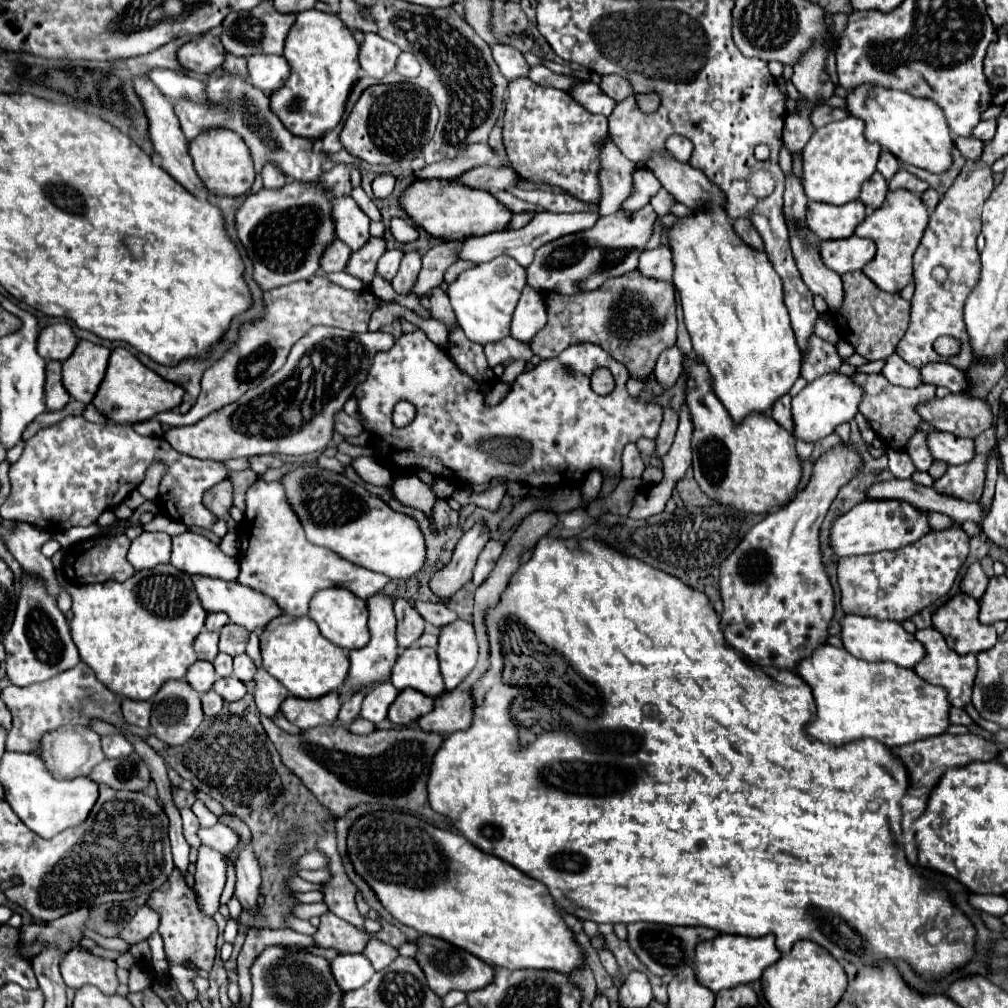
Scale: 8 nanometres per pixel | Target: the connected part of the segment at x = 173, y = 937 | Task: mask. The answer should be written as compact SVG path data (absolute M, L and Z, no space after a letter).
M174 870L172 876L168 876L166 884L162 884L152 896L146 900L146 904L160 914L160 936L164 938L164 950L166 958L170 964L184 964L184 962L194 962L202 970L210 970L214 964L216 956L216 936L218 936L218 926L214 918L208 918L200 914L194 892L188 888L184 876L180 870Z

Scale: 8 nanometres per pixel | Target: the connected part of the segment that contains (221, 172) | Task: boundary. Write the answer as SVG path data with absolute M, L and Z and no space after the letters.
M218 128L216 132L208 130L208 132L200 134L194 142L190 142L190 156L194 160L196 174L200 176L204 186L216 196L240 198L250 190L250 186L256 178L248 146L244 144L244 140L240 136L236 136L236 132Z

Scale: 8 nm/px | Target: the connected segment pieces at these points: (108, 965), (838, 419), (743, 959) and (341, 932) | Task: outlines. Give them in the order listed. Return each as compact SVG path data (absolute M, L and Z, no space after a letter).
M74 948L68 952L60 964L62 978L68 988L82 988L86 984L92 984L100 988L106 996L114 996L118 988L116 978L116 962L92 956L90 952L82 948Z
M838 372L820 376L812 384L808 384L796 398L792 398L792 420L794 420L794 438L804 442L818 442L834 432L834 428L842 422L850 422L858 412L858 404L862 400L862 388L852 382L852 378L842 376Z
M722 934L712 942L702 942L696 946L696 960L694 972L702 986L710 988L712 992L720 992L724 988L734 988L740 984L750 984L760 980L762 972L780 960L780 952L774 946L774 936L768 934L764 938L750 938L750 936L736 936L736 934Z
M326 912L320 916L320 926L314 934L314 942L318 948L334 948L340 954L356 954L364 950L368 936L346 920Z

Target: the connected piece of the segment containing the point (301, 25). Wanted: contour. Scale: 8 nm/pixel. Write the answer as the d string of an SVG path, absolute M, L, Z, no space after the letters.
M318 10L298 14L298 20L288 32L284 46L284 58L288 60L292 74L288 82L272 94L270 102L272 112L292 134L316 140L340 122L348 94L360 74L358 50L360 46L350 28L336 14Z

